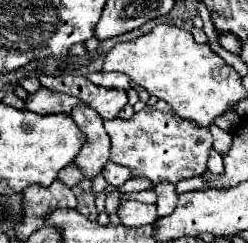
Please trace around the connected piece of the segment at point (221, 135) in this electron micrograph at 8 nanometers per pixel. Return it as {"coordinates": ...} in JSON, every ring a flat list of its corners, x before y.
{"coordinates":[[210,124,208,128,210,128,212,138,214,138,214,148,216,148,220,154,224,154,224,152,230,148,230,144,232,144,230,132,224,132,224,130,220,130,220,128,214,126,214,124]]}

